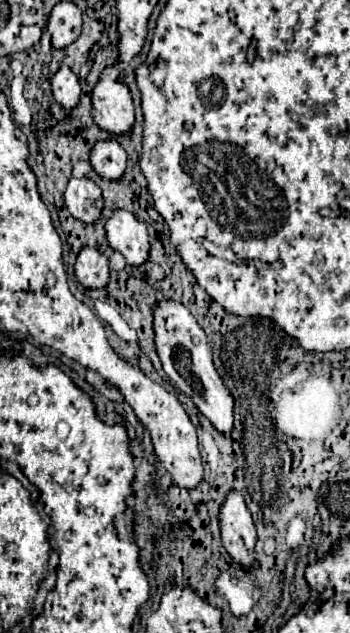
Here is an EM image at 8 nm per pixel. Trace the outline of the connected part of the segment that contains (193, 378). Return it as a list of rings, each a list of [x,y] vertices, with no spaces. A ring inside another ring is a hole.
[[[158,300],[154,302],[152,312],[154,312],[154,342],[164,372],[178,386],[178,390],[184,392],[220,432],[230,434],[234,420],[232,416],[234,400],[212,364],[212,352],[208,348],[204,330],[198,326],[190,310],[176,300]]]

